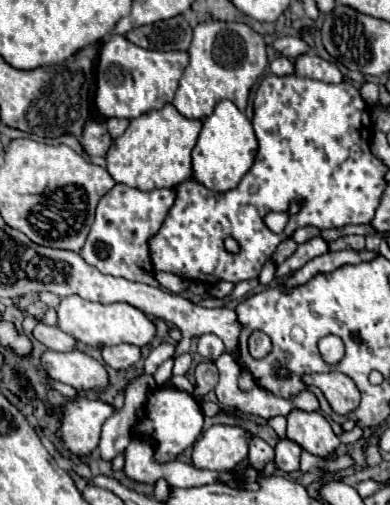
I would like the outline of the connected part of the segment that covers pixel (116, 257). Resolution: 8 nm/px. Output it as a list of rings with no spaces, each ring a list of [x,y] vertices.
[[[116,184],[98,202],[96,220],[90,228],[84,248],[80,250],[82,258],[94,268],[98,268],[102,274],[158,286],[148,256],[148,238],[160,228],[166,212],[174,202],[174,196],[174,190],[142,192],[124,184]]]

